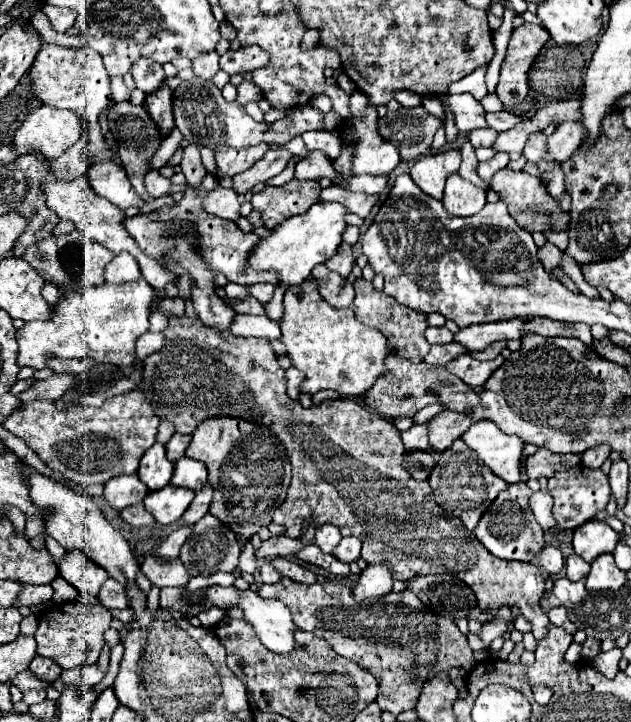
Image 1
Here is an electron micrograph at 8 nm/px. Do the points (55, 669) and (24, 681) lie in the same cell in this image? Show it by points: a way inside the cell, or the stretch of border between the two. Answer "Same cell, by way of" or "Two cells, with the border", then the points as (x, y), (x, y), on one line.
Two cells, with the border (28, 669), (39, 680), (42, 680), (43, 682), (48, 682), (50, 684)

